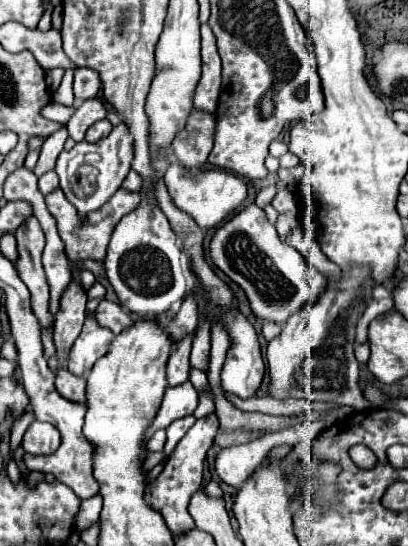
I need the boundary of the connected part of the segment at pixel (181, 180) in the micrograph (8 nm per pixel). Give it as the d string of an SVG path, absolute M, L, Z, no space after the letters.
M174 163L166 175L164 175L166 189L170 191L170 197L174 199L174 205L188 213L200 227L212 229L218 225L228 213L232 213L244 199L246 199L246 183L242 177L236 177L226 171L196 171L190 173L182 169L178 163Z

